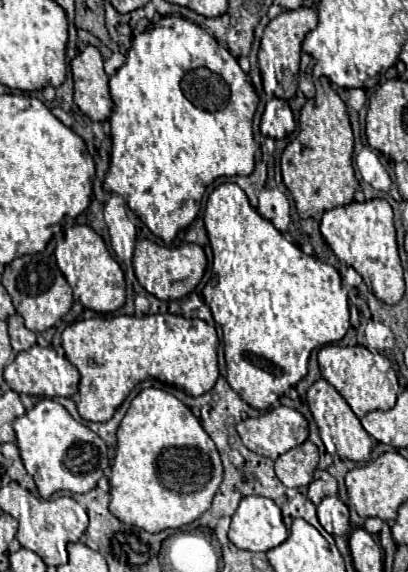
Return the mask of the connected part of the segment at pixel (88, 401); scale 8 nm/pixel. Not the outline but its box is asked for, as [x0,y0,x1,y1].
[62,315,218,421]

